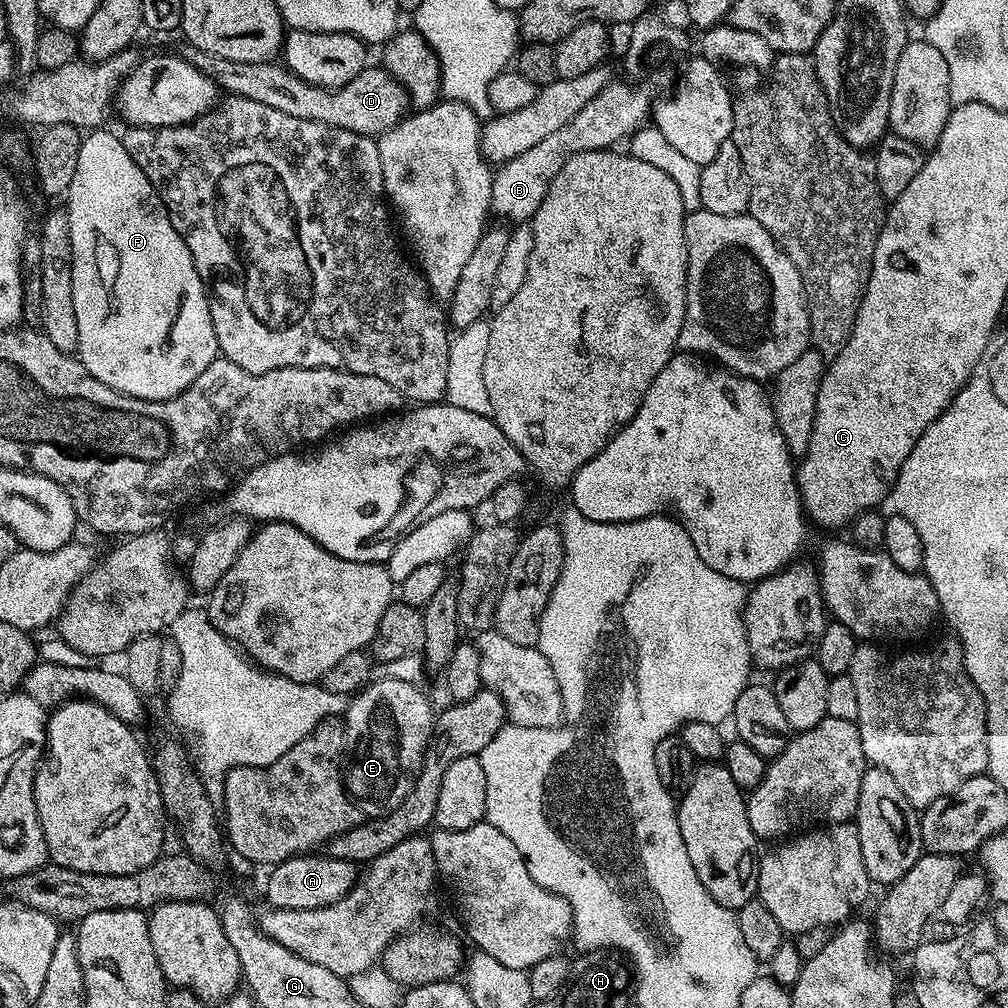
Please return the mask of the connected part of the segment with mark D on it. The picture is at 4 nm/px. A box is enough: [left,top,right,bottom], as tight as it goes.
[182,46,410,138]

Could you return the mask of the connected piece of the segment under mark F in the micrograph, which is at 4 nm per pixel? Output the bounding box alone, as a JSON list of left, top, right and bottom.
[66,130,220,400]

